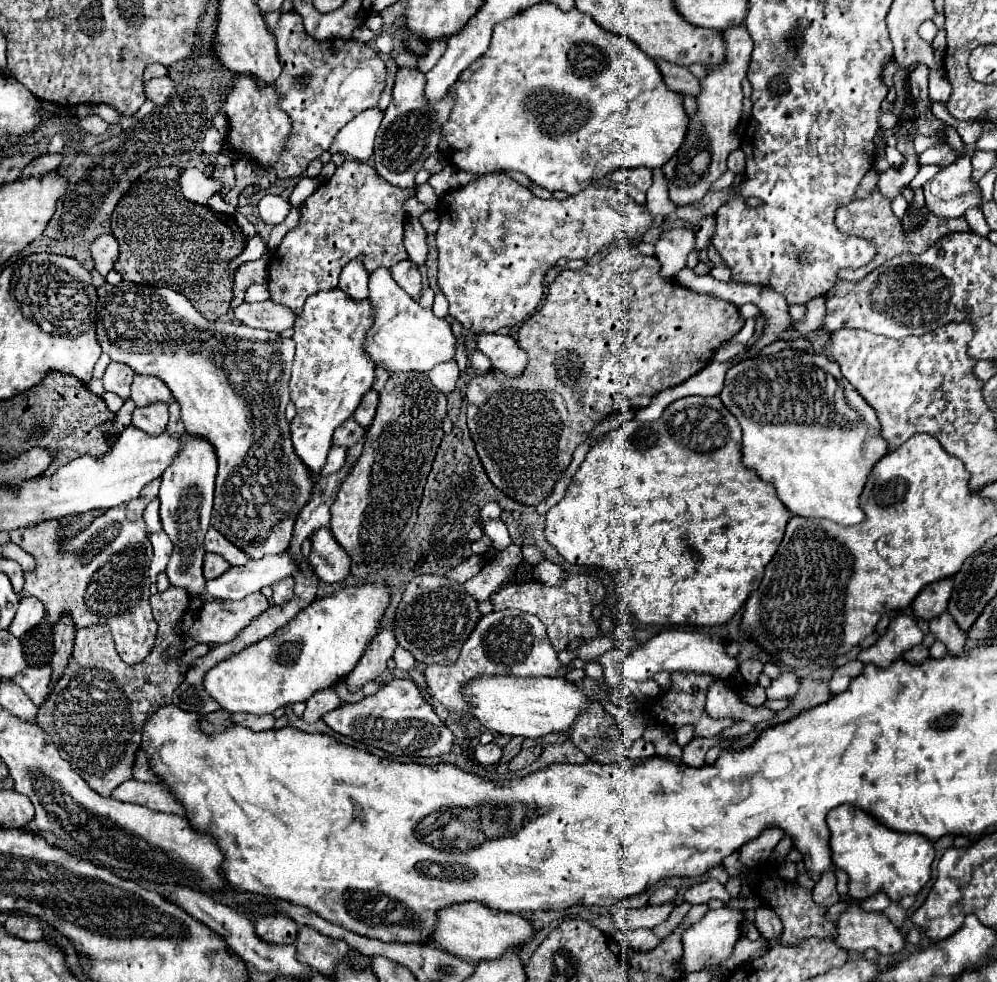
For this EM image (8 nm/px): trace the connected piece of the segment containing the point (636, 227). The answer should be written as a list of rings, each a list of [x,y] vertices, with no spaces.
[[[489,173],[489,175],[483,175],[479,177],[477,181],[465,185],[465,187],[459,187],[459,189],[451,189],[447,191],[441,199],[439,199],[439,205],[437,205],[437,215],[439,215],[439,231],[435,233],[435,239],[437,239],[437,251],[439,251],[439,289],[441,293],[447,297],[449,301],[449,315],[453,319],[457,319],[467,331],[471,333],[495,333],[499,331],[501,327],[513,327],[517,323],[523,323],[529,315],[533,315],[533,311],[539,307],[543,295],[541,295],[541,287],[543,287],[543,277],[545,273],[557,263],[557,259],[565,257],[565,259],[591,259],[593,255],[597,255],[599,251],[603,251],[607,245],[615,243],[615,241],[625,241],[625,239],[631,239],[631,237],[637,237],[637,235],[643,235],[651,223],[653,223],[653,215],[645,209],[645,205],[637,205],[629,195],[627,191],[619,189],[619,187],[603,187],[599,185],[597,181],[591,183],[589,187],[585,187],[585,191],[577,193],[577,195],[571,195],[563,201],[559,199],[537,199],[527,187],[519,185],[517,181],[513,181],[511,177],[503,175],[503,173]]]

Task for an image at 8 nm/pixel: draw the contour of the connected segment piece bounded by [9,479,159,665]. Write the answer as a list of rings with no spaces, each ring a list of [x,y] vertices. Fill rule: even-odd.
[[[159,479],[145,485],[133,503],[109,509],[71,539],[65,539],[65,525],[59,521],[47,521],[33,529],[9,531],[11,541],[35,559],[35,569],[25,573],[25,585],[19,595],[37,597],[45,605],[51,627],[57,625],[63,613],[71,615],[75,629],[107,623],[117,653],[127,665],[141,663],[155,645],[157,623],[149,605],[149,561],[153,549],[147,539],[143,509],[157,493]]]

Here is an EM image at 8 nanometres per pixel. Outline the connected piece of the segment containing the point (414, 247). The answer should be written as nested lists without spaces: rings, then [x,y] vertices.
[[[417,217],[413,219],[407,219],[405,223],[405,247],[407,247],[407,253],[409,253],[409,259],[421,267],[427,259],[427,243],[425,243],[425,229],[423,225],[419,223]]]

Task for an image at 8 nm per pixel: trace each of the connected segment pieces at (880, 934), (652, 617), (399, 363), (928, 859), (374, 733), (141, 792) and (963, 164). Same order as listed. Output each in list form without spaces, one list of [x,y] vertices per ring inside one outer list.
[[[851,905],[837,919],[835,943],[845,951],[875,949],[879,955],[891,955],[901,953],[907,939],[883,913],[867,913],[859,905]]]
[[[683,397],[671,403],[663,419],[655,425],[641,425],[629,421],[609,433],[601,443],[593,445],[575,473],[565,497],[557,503],[545,517],[545,537],[559,551],[559,555],[573,565],[593,565],[601,567],[615,579],[619,603],[633,613],[639,623],[651,625],[721,625],[727,623],[749,599],[749,595],[759,587],[763,579],[765,565],[773,559],[789,521],[787,507],[779,501],[775,487],[761,481],[755,471],[749,471],[741,463],[741,427],[731,411],[721,403],[719,397]]]
[[[377,269],[369,279],[369,299],[373,303],[373,327],[365,333],[365,353],[381,365],[389,375],[401,371],[427,373],[435,365],[455,357],[457,337],[445,319],[435,317],[413,301],[389,275],[387,269]]]
[[[839,805],[827,813],[827,825],[831,829],[831,859],[837,869],[849,873],[849,897],[863,901],[883,891],[891,901],[899,901],[905,895],[917,895],[931,877],[931,863],[935,859],[933,843],[923,835],[897,833],[879,823],[867,811],[853,805]]]
[[[391,681],[385,683],[375,695],[365,697],[357,705],[341,705],[323,717],[323,721],[337,733],[355,737],[365,745],[373,745],[393,755],[405,757],[435,757],[453,749],[453,733],[437,717],[433,707],[421,697],[413,681]]]
[[[131,779],[131,781],[125,781],[123,785],[119,785],[111,797],[119,799],[119,801],[145,805],[153,811],[167,811],[167,813],[187,817],[187,811],[185,811],[185,807],[181,807],[181,801],[175,799],[175,795],[163,783],[141,783],[141,781]]]
[[[968,151],[965,157],[955,161],[949,167],[943,167],[931,181],[923,185],[925,189],[925,205],[931,213],[939,217],[961,217],[969,207],[977,207],[981,203],[981,187],[971,181],[971,164],[972,151]]]

